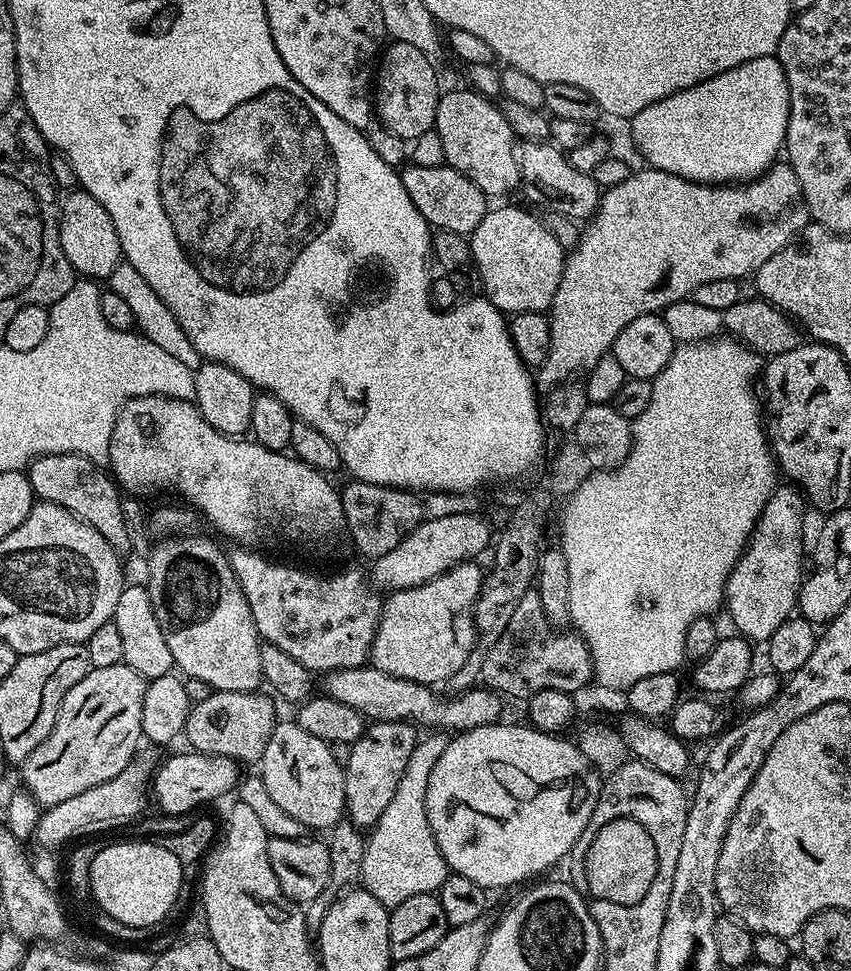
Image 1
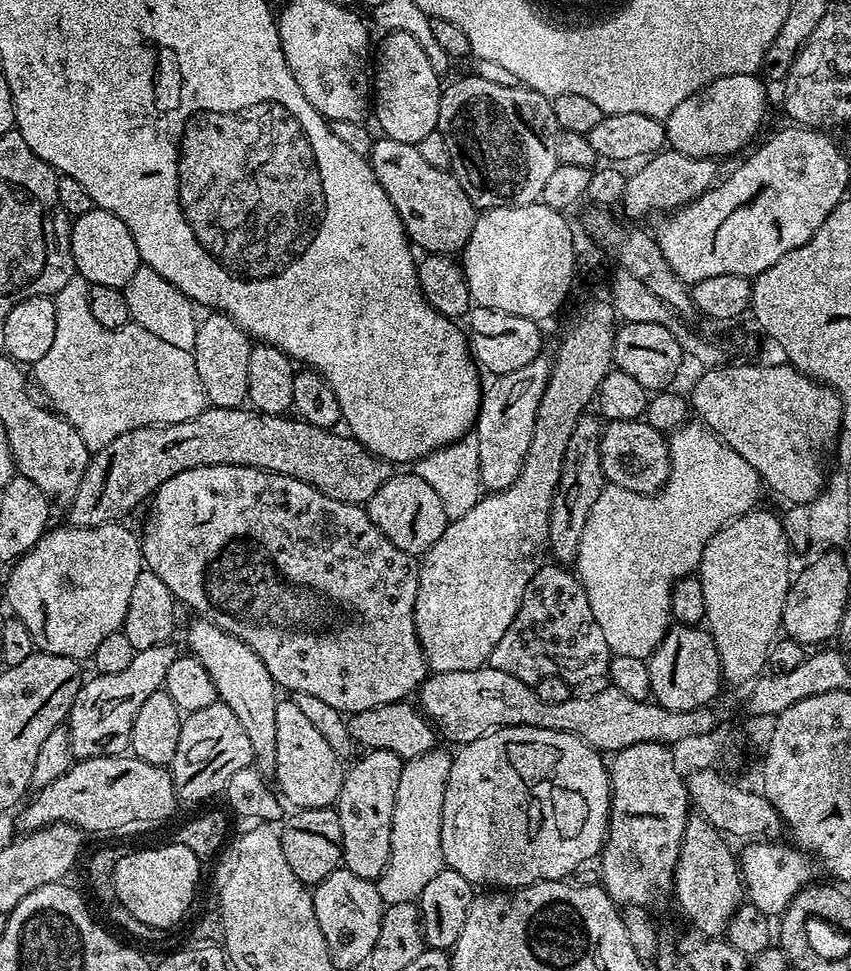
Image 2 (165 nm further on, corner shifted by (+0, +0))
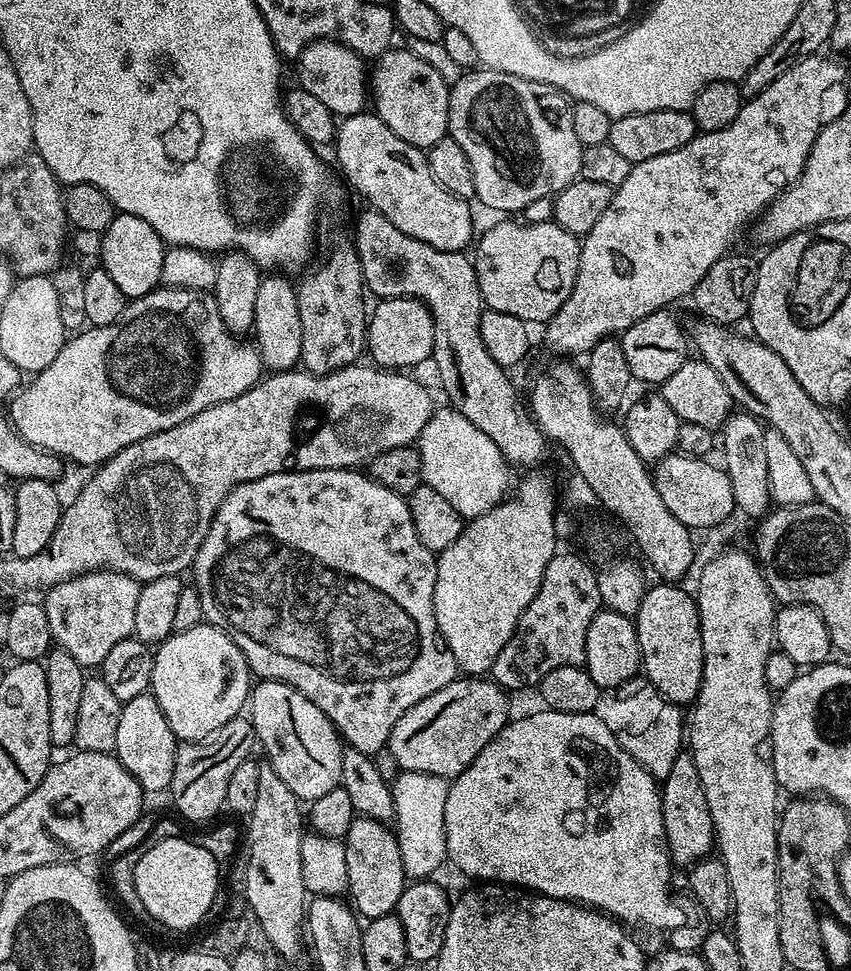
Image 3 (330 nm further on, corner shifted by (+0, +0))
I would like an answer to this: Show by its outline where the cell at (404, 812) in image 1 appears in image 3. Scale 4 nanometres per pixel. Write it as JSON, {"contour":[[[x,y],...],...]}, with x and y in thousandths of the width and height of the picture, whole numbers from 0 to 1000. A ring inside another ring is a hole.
{"contour":[[[471,794],[459,804],[463,822],[463,856],[472,880],[476,903],[503,904],[523,889],[524,871],[524,818],[528,804],[515,797]]]}

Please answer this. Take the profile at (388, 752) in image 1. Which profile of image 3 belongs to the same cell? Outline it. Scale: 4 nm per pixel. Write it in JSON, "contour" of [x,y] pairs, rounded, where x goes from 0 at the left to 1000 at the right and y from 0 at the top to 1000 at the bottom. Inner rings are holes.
{"contour":[[[420,839],[409,852],[404,874],[409,901],[408,922],[414,923],[412,934],[429,949],[462,942],[468,933],[468,925],[472,925],[477,913],[472,880],[464,856],[455,848]]]}

